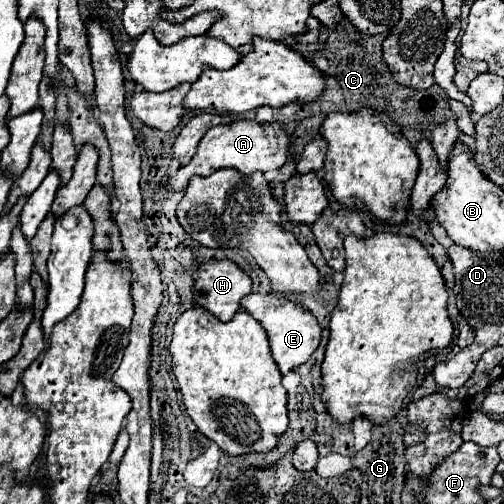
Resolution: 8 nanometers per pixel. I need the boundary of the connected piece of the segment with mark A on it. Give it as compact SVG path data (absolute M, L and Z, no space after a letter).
M242 119L228 125L216 125L202 137L194 159L190 159L188 165L182 165L178 173L174 177L168 177L160 187L164 191L182 191L188 185L190 177L194 175L206 177L220 167L232 167L244 175L250 175L254 171L266 173L272 169L280 169L286 161L286 153L288 153L288 137L286 137L286 131L278 123L262 125L256 121Z

